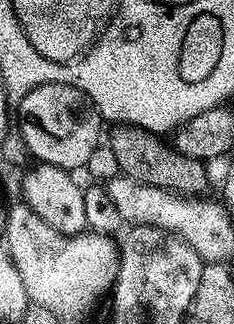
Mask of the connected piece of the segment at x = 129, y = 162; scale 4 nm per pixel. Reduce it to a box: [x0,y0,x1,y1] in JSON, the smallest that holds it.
[106,124,209,192]

